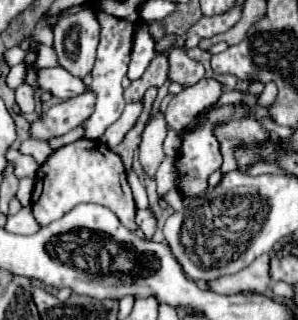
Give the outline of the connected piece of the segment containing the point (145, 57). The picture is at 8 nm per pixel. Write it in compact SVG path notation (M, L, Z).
M138 21L136 31L134 31L132 57L130 57L130 65L128 65L128 73L126 73L128 79L130 81L140 79L154 55L156 55L156 51L154 51L154 41L148 37L148 23Z

